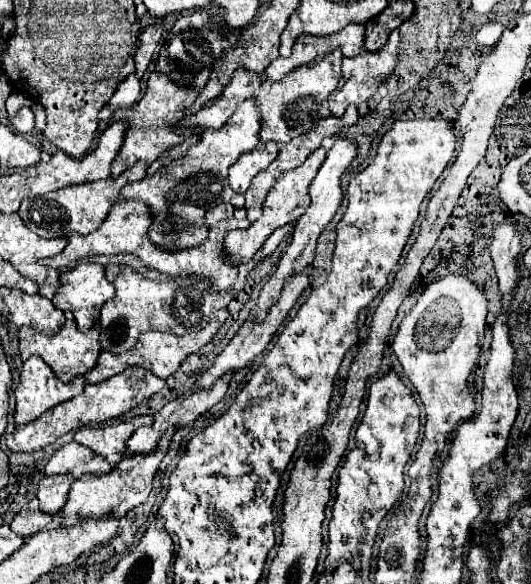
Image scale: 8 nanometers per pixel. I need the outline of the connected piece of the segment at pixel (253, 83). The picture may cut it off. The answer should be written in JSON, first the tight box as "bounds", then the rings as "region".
{"bounds":[189,52,341,142],"region":[[[331,52],[323,58],[317,58],[313,64],[301,66],[299,70],[293,70],[287,78],[279,80],[279,82],[261,82],[259,76],[255,74],[247,74],[245,70],[235,72],[235,76],[231,78],[231,82],[225,86],[223,94],[215,100],[211,100],[207,106],[203,106],[189,122],[189,126],[199,128],[201,132],[205,130],[219,130],[227,118],[233,114],[233,110],[237,108],[239,102],[243,100],[253,100],[255,106],[261,112],[261,130],[259,130],[259,142],[291,142],[291,138],[311,130],[311,126],[321,120],[331,116],[329,106],[327,106],[327,96],[337,88],[337,82],[341,78],[341,54],[339,52]]]}

